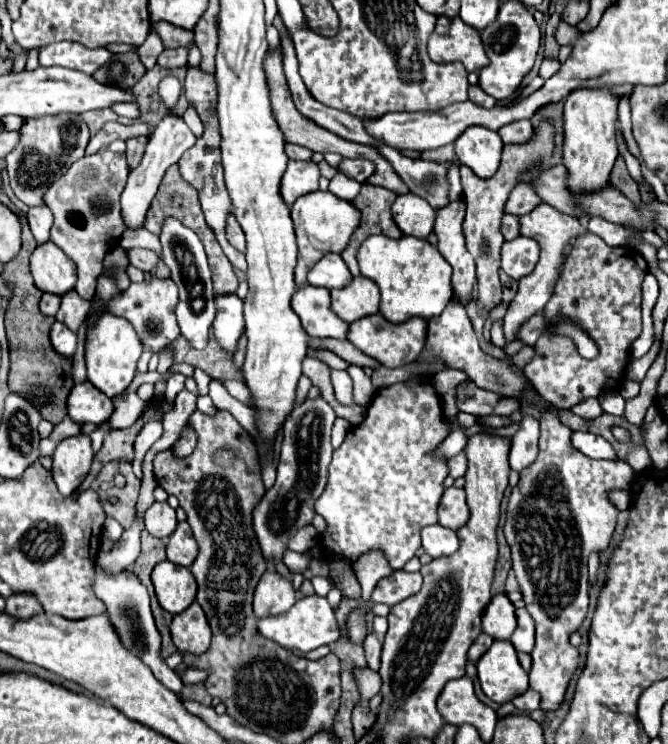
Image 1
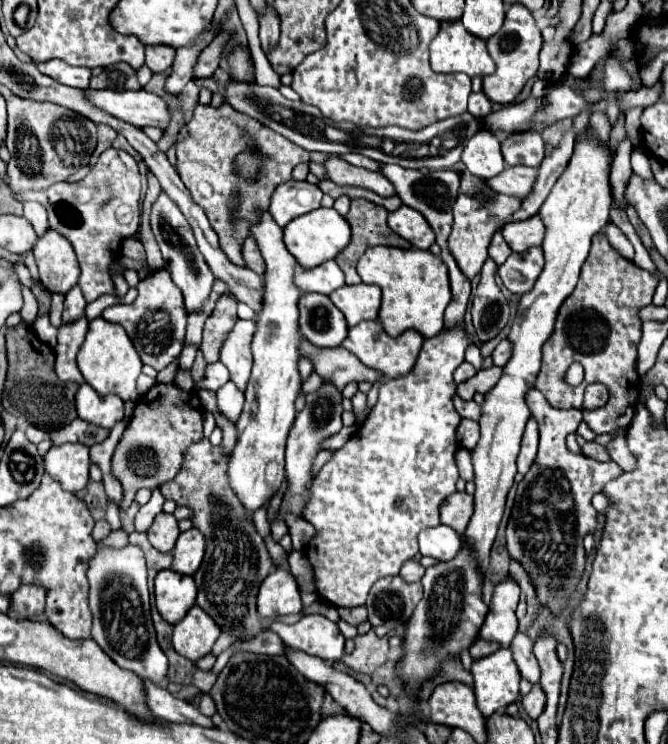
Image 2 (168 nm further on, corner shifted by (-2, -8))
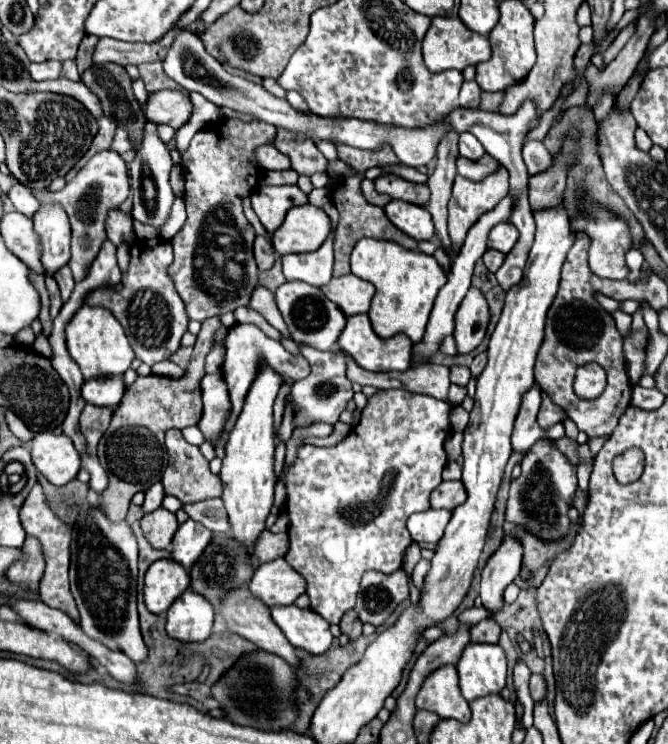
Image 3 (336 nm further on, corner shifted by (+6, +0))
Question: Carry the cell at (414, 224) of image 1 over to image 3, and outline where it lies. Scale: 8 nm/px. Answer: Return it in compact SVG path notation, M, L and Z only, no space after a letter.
M391 200L383 210L385 210L387 218L391 220L391 224L395 224L401 232L415 238L417 242L431 240L435 236L433 220L431 220L427 208L405 202L405 200Z

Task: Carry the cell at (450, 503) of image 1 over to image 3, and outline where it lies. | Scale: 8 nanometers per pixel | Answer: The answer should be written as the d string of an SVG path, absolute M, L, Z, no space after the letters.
M441 482L431 492L431 508L435 510L455 510L467 498L465 488L461 482Z

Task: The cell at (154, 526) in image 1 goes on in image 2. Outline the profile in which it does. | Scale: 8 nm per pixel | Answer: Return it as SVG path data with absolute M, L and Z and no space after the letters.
M157 514L153 526L149 528L149 542L153 544L153 548L157 548L159 552L171 552L175 548L177 536L179 536L179 526L177 526L177 518L173 514Z

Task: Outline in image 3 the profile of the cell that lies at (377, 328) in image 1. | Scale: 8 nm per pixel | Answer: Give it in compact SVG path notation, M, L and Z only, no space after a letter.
M355 314L347 318L347 326L339 336L339 346L343 352L353 356L361 368L371 372L391 372L391 370L407 370L411 366L411 348L413 342L405 334L395 334L391 338L379 338L369 322L367 314Z

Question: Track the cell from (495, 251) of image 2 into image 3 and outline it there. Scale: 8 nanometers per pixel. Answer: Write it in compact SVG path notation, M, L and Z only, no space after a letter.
M489 248L489 250L483 254L483 262L485 262L485 266L487 266L491 272L495 272L495 270L503 264L503 260L505 260L505 254L499 252L499 250L493 250L493 248Z

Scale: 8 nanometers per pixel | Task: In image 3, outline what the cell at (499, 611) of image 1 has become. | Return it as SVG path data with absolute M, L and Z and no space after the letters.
M507 536L503 538L499 550L487 560L481 574L481 600L491 614L503 608L503 592L521 572L521 556L521 544L515 538Z

